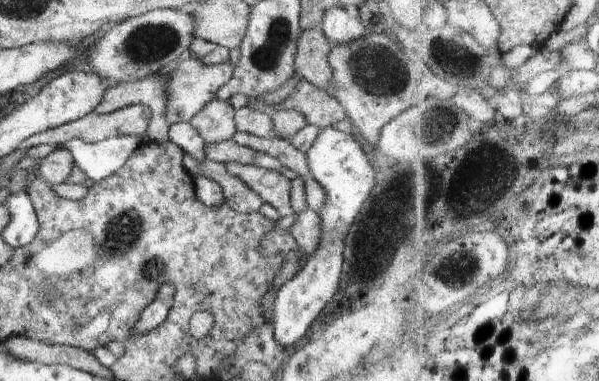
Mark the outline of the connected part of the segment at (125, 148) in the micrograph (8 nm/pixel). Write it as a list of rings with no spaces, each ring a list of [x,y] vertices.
[[[116,136],[91,144],[75,138],[65,141],[63,148],[71,152],[75,166],[79,166],[96,183],[123,168],[138,147],[137,140],[138,136]]]

